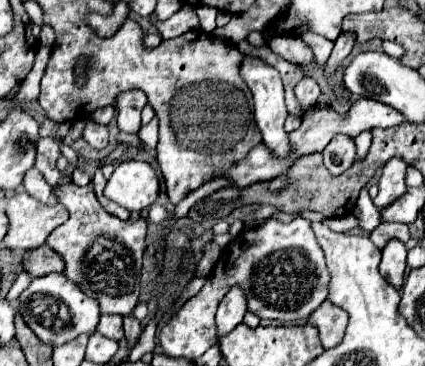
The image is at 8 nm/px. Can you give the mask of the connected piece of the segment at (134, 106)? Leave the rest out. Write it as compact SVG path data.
M128 90L116 98L116 120L122 132L134 134L140 128L140 112L148 104L146 94L142 90Z

